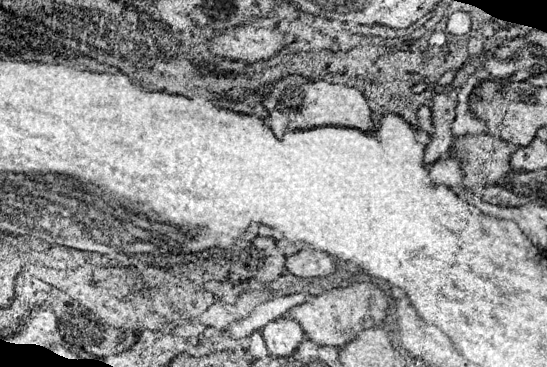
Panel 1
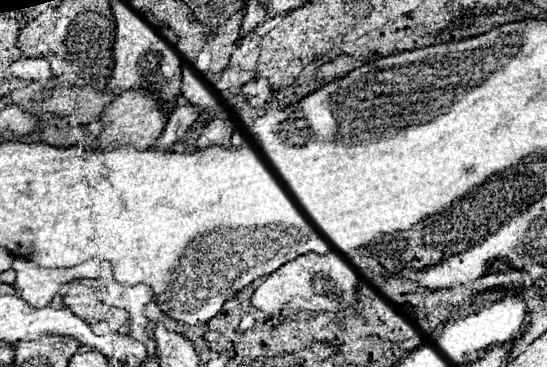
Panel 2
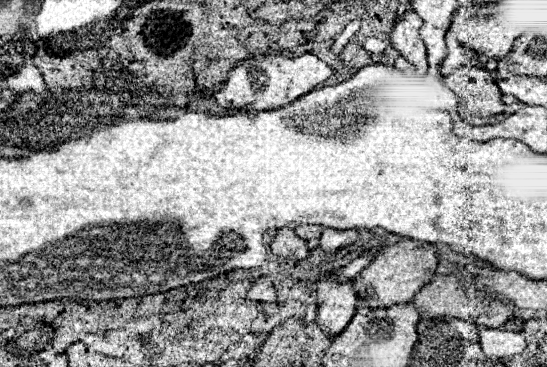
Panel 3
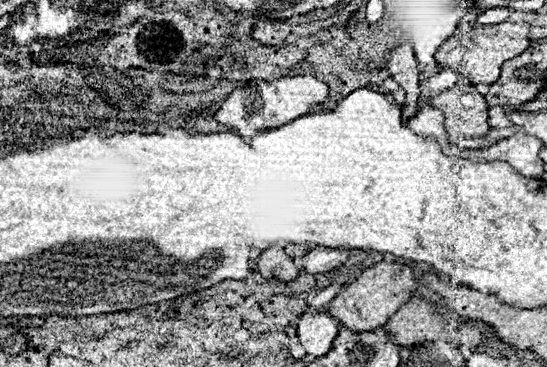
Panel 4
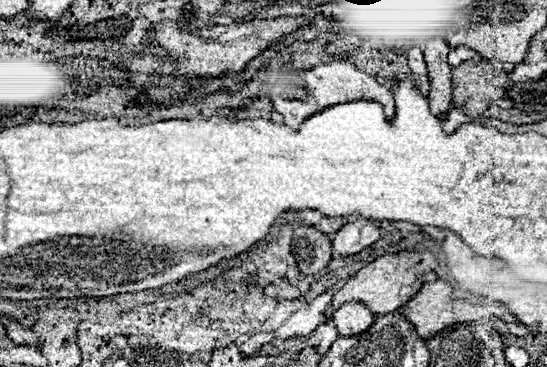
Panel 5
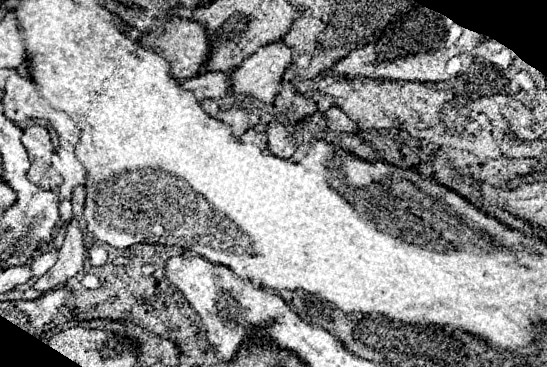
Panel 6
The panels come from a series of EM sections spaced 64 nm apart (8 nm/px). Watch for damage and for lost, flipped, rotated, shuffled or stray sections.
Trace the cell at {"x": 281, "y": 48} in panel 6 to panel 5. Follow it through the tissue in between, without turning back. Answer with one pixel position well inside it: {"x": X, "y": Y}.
{"x": 351, "y": 319}

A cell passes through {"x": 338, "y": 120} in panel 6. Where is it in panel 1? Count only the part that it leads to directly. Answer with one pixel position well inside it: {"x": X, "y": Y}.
{"x": 225, "y": 291}

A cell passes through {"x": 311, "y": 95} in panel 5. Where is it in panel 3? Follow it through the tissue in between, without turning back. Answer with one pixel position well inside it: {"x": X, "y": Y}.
{"x": 267, "y": 82}

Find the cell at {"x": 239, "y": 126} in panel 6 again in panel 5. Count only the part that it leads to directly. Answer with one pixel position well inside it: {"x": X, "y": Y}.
{"x": 354, "y": 236}

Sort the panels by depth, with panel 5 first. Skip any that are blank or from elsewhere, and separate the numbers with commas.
5, 1, 4, 3, 2, 6

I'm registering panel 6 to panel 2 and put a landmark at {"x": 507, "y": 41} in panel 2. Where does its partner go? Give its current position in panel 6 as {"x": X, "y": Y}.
{"x": 538, "y": 245}

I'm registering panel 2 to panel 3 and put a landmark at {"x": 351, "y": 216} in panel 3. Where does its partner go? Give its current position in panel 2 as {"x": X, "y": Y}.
{"x": 203, "y": 155}

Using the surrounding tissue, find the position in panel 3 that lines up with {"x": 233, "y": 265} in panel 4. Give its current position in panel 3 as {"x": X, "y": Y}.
{"x": 246, "y": 252}

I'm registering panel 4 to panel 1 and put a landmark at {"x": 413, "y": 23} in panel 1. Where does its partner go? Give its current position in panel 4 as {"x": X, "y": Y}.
{"x": 348, "y": 2}

